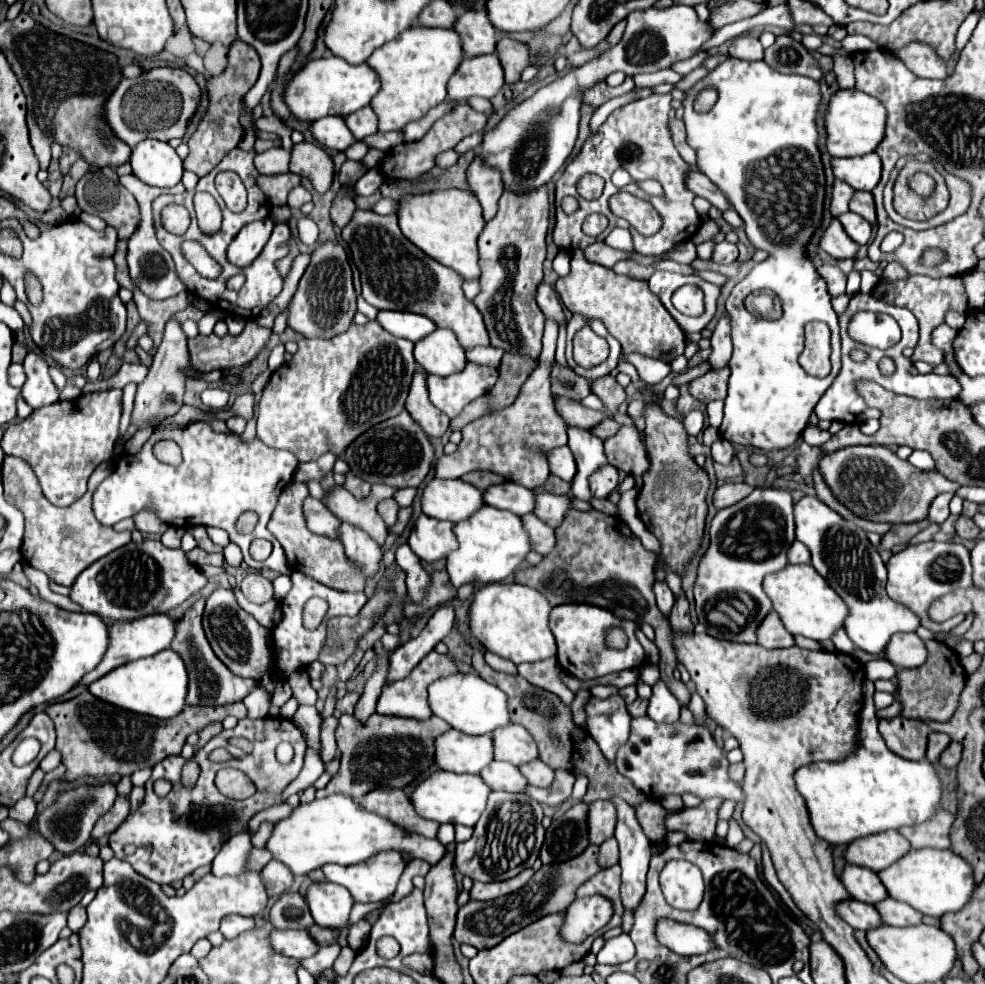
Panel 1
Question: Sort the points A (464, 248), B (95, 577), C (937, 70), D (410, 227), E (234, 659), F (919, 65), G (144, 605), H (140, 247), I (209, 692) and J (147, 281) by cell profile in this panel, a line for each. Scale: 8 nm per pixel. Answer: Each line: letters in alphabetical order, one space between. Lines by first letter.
A D
B G
C F
E
H J
I

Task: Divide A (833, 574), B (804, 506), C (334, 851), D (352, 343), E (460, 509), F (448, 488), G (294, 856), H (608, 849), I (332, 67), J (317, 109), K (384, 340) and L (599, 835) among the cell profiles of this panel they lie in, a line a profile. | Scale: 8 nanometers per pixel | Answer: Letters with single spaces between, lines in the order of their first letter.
A B
C G
D K
E F
H
I J
L

